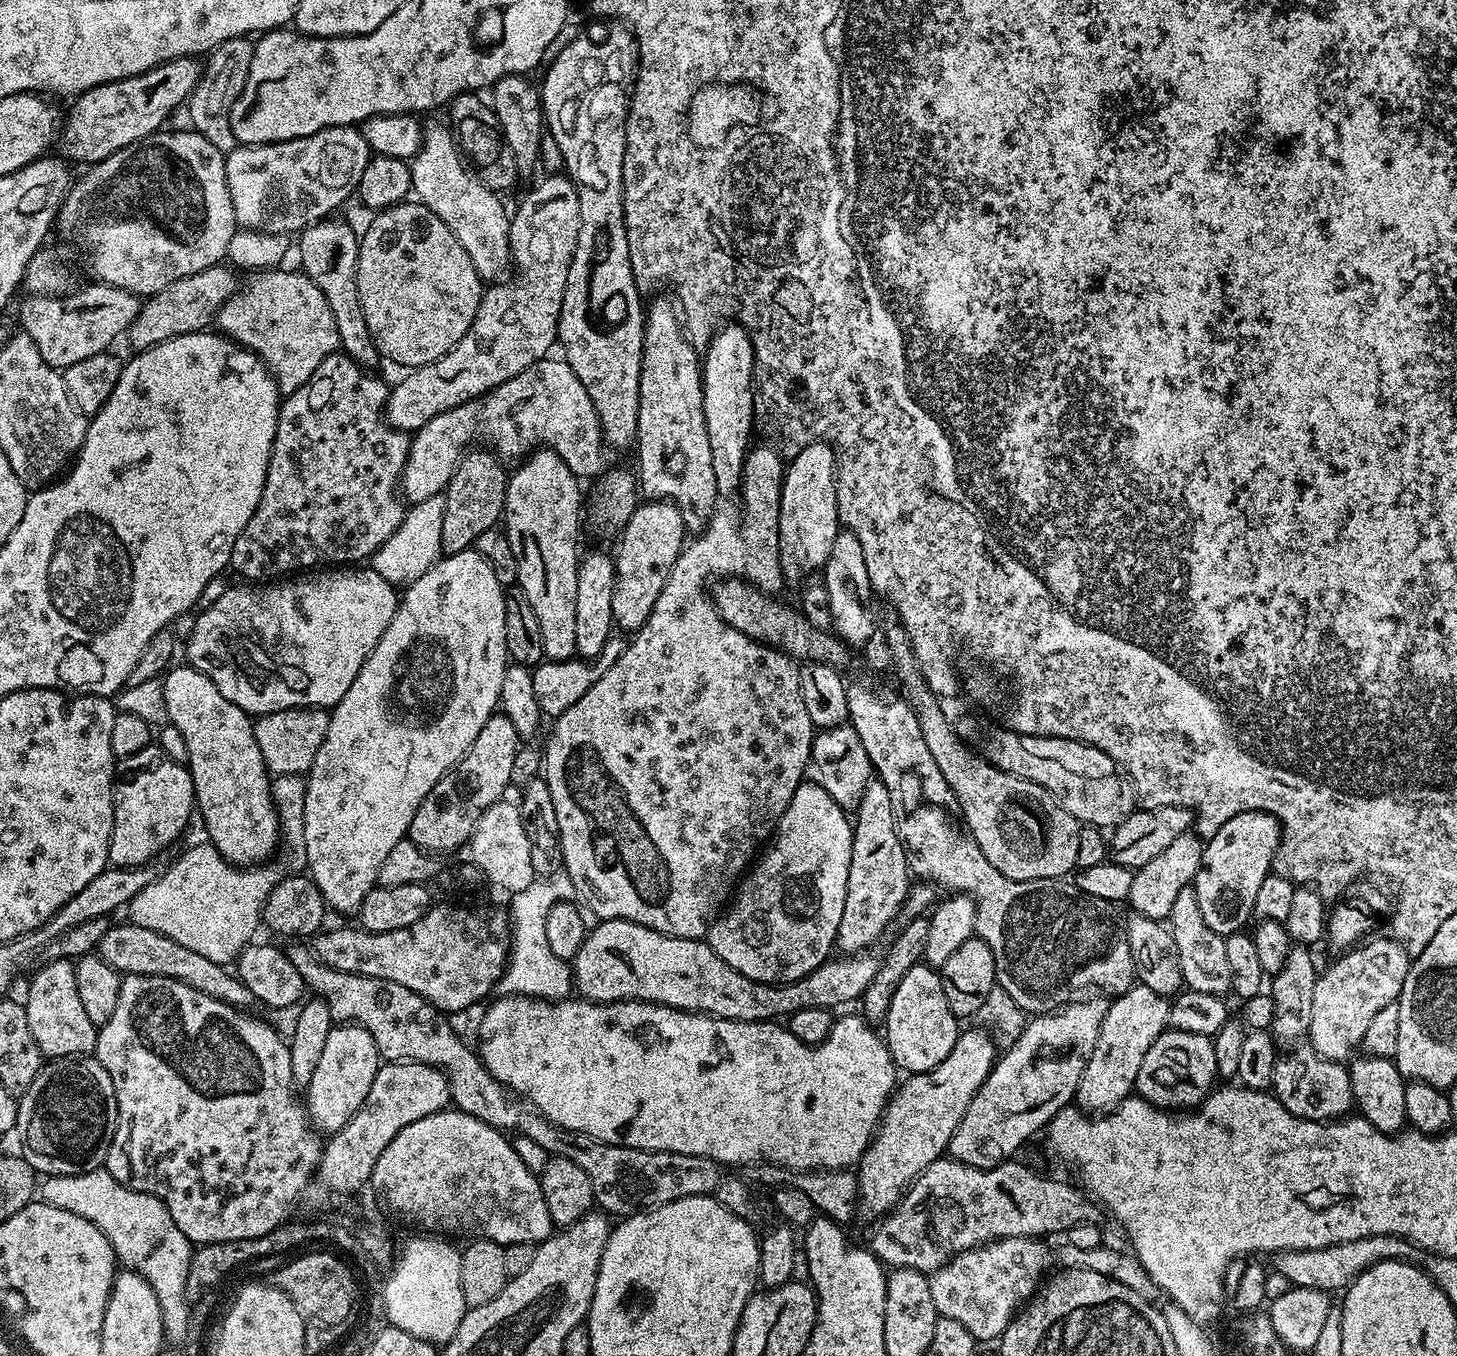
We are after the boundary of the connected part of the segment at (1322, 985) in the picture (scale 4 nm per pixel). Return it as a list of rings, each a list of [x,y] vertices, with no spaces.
[[[1369,939],[1345,951],[1332,966],[1317,975],[1308,1042],[1320,1056],[1337,1062],[1345,1061],[1351,1050],[1363,1043],[1374,1015],[1399,999],[1411,961],[1407,947],[1401,941],[1387,939]]]

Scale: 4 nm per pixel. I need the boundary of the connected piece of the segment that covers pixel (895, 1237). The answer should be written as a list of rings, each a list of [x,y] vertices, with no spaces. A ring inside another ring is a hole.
[[[951,1158],[935,1160],[908,1187],[895,1208],[888,1215],[879,1217],[875,1225],[877,1228],[872,1232],[871,1251],[875,1252],[877,1260],[889,1269],[913,1268],[931,1274],[948,1263],[956,1253],[979,1248],[990,1240],[1019,1236],[1048,1238],[1051,1232],[1067,1234],[1074,1226],[1091,1224],[1101,1219],[1101,1209],[1075,1183],[1063,1184],[1060,1180],[1039,1176],[1034,1169],[1016,1163],[1005,1162],[993,1168],[975,1168]]]

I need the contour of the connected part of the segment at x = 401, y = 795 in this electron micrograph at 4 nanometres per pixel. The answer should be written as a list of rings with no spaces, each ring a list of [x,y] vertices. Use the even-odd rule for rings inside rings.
[[[475,550],[453,552],[436,561],[426,574],[407,585],[399,597],[396,613],[390,626],[382,634],[378,646],[366,658],[362,670],[358,670],[358,678],[350,682],[350,690],[342,694],[342,698],[331,709],[326,738],[322,738],[322,746],[318,746],[318,754],[312,763],[312,769],[306,773],[306,818],[304,819],[304,859],[307,875],[318,886],[324,895],[325,905],[336,912],[359,913],[362,902],[370,890],[377,887],[376,879],[386,854],[391,848],[398,846],[400,840],[408,835],[410,822],[414,822],[414,814],[418,814],[418,806],[422,806],[422,798],[430,794],[430,790],[452,769],[470,750],[474,738],[482,726],[497,711],[502,690],[502,674],[508,669],[510,661],[506,650],[506,610],[504,609],[504,588],[498,582],[490,562]]]

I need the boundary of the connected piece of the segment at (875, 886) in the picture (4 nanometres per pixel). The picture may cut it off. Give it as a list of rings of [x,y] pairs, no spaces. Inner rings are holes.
[[[873,778],[866,786],[862,802],[854,810],[846,906],[842,906],[842,922],[838,922],[835,947],[841,953],[851,954],[876,946],[872,944],[879,942],[892,919],[901,915],[909,887],[906,854],[894,822],[894,802],[890,802],[890,790],[883,781]]]

